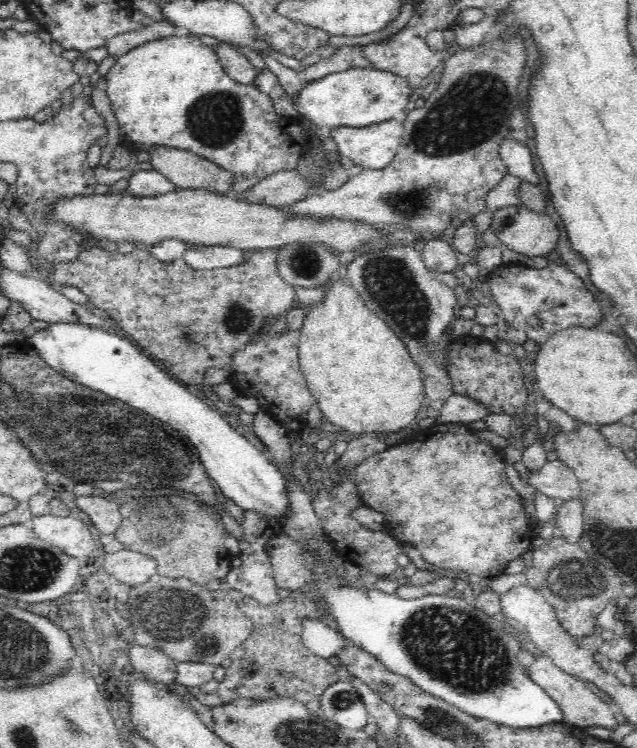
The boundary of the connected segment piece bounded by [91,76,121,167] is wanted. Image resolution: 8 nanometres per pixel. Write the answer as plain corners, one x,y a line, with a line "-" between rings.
101,77
96,86
91,87
91,103
105,120
110,132
107,136
108,143
102,149
100,165
104,167
113,158
115,147
121,143
119,131
120,126
117,123
116,115
111,107
111,100
107,93
107,77

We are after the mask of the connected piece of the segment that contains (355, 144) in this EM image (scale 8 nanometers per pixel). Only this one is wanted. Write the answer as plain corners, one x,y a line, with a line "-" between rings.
394,118
377,125
363,127
334,126
334,129
329,132
340,154
355,171
358,169
373,169
377,172
379,169
389,166
396,157
403,140
404,125
402,121

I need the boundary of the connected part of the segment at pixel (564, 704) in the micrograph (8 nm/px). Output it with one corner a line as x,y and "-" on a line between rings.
532,652
528,662
530,675
552,699
554,699
562,709
565,715
565,722
586,729
590,726
603,726
611,731
616,730
616,709
600,700
600,698
587,687
582,679
577,679
573,675
568,674
562,667
556,666
554,662
547,656
538,656

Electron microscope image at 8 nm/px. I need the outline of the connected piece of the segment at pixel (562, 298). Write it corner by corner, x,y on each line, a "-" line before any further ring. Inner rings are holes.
552,264
547,266
547,268
529,268
526,266
514,266
503,265
498,269
491,272
488,278
488,283
490,284
491,294
493,295
493,300
495,307
499,307
504,314
504,318
507,322
507,326
511,326
516,330
522,331
526,334
527,338
534,340
538,346
543,345
550,337
561,330
566,330
570,326
588,326
594,327
599,326
605,319
602,316
602,308
598,304
598,300
594,298
592,291
584,284
584,281
574,273
570,271
570,267
566,267
566,264
-
530,316
538,316
542,320
542,324
539,330
532,328
528,325
528,318

